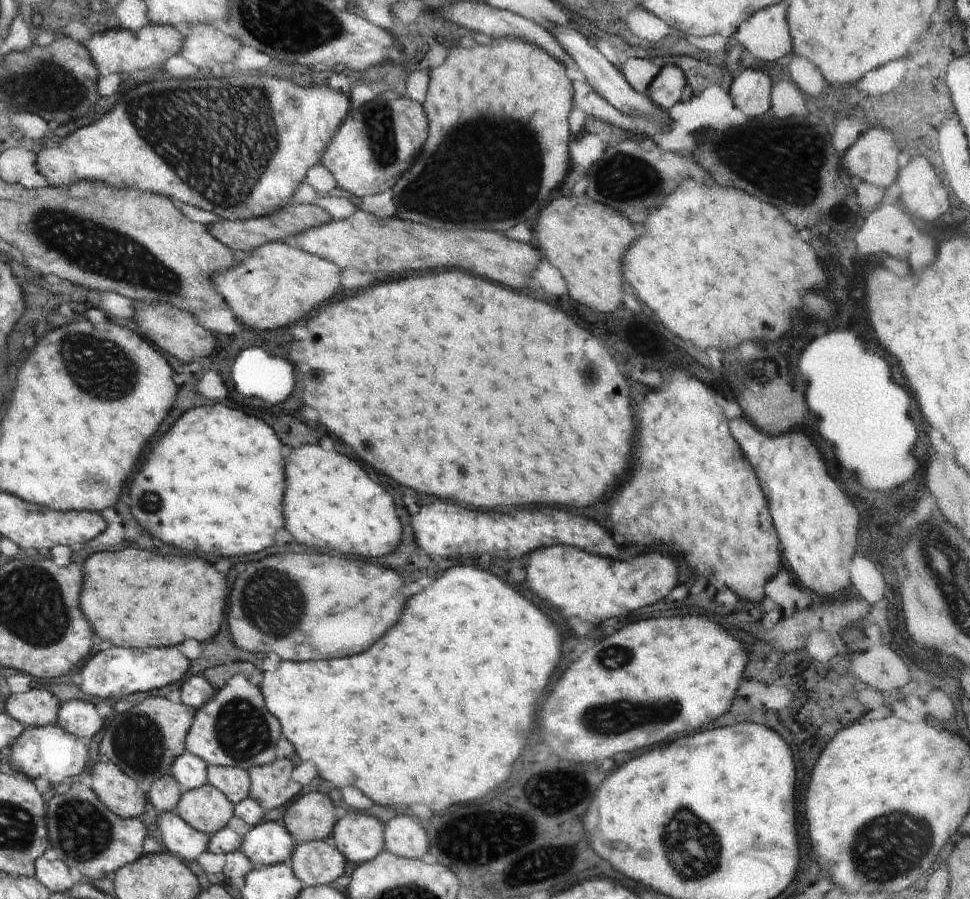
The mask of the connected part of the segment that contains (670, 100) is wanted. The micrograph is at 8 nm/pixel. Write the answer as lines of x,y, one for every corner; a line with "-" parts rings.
666,65
649,84
646,92
655,105
667,111
680,100
685,87
687,84
682,70
677,66

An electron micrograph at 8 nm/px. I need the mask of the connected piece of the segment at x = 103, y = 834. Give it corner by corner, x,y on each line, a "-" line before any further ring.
76,782
68,792
56,794
48,804
48,830
58,858
90,880
113,877
124,865
144,855
143,842
148,830
139,818
123,819
91,789

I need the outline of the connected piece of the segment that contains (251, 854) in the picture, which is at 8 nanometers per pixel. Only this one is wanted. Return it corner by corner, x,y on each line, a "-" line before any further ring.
281,821
257,824
243,836
240,844
240,851
253,868
286,862
294,849
294,838

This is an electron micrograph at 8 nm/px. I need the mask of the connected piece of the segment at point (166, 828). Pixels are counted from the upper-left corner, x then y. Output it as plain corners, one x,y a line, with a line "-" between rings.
175,811
158,812
157,828
157,836
166,850
185,862
194,862
208,851
210,835
194,830

